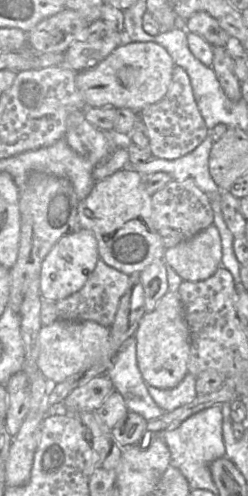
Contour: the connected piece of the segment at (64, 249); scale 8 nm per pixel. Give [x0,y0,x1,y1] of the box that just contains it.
[40,229,99,303]

